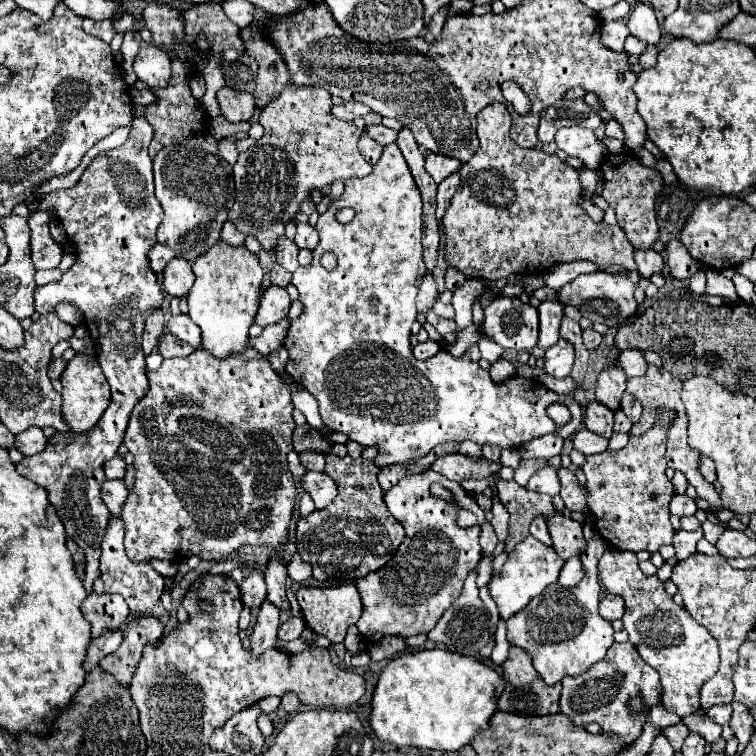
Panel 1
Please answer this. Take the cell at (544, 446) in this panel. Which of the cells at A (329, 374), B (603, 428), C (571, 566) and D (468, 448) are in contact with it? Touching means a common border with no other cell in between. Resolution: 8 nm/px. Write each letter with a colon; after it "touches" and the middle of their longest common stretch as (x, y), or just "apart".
A: touches (542, 436)
B: apart
C: apart
D: apart

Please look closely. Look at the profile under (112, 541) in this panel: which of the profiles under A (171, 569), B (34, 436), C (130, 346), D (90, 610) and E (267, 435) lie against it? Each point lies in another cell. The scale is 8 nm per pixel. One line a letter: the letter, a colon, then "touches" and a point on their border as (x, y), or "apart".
A: touches (155, 570)
B: apart
C: touches (100, 546)
D: touches (123, 598)
E: touches (124, 546)

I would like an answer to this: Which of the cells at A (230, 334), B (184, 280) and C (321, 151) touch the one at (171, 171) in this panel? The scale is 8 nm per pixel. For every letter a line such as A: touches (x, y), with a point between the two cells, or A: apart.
A: touches (206, 250)
B: touches (184, 259)
C: touches (235, 191)

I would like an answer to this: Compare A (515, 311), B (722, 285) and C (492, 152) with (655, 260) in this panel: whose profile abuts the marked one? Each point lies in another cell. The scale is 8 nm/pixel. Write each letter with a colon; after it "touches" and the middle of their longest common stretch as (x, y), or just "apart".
A: apart
B: apart
C: touches (634, 259)

